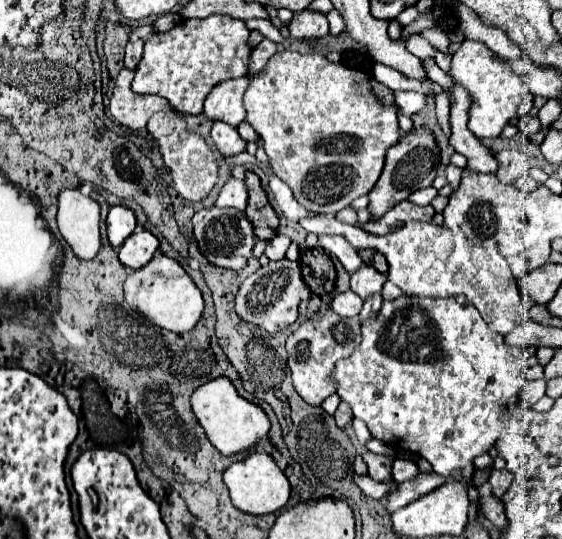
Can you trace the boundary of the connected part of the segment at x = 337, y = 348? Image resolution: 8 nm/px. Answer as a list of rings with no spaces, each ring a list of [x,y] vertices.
[[[322,308],[316,312],[314,318],[308,318],[302,322],[288,338],[286,338],[286,350],[288,350],[288,366],[292,370],[292,382],[296,392],[314,406],[320,406],[328,396],[336,392],[334,382],[330,380],[330,372],[334,370],[334,362],[340,358],[350,356],[360,340],[360,320],[358,318],[346,318],[336,314],[332,308]]]

